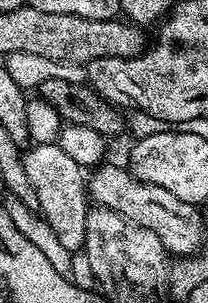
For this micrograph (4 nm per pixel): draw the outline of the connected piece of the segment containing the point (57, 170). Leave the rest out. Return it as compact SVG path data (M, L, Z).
M57 143L34 144L26 148L22 163L28 179L31 179L31 186L38 195L40 216L44 217L51 231L55 231L59 243L63 243L66 254L82 252L84 236L87 235L87 217L91 208L91 201L87 196L86 170L61 150Z

